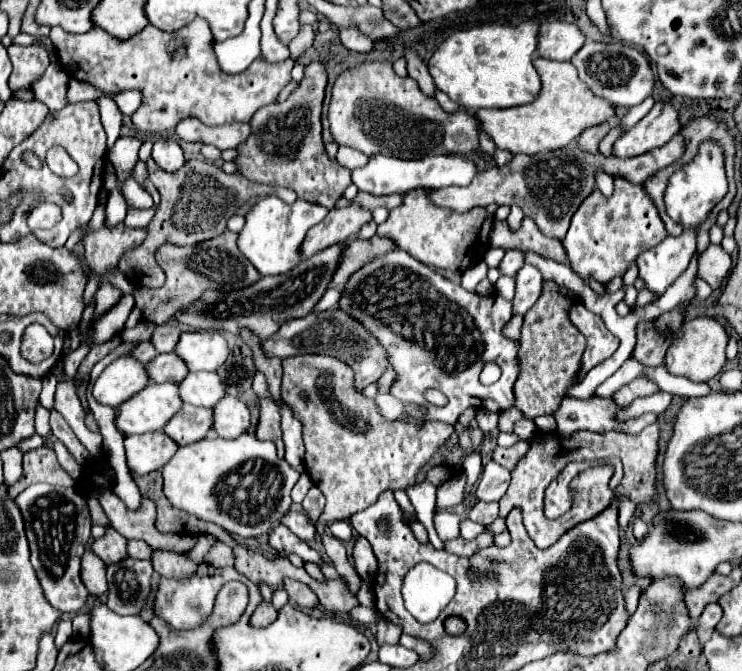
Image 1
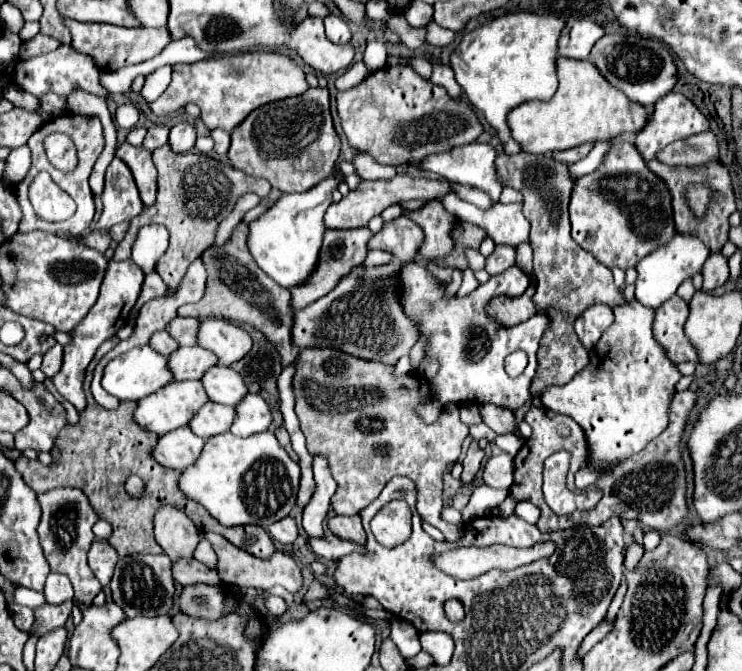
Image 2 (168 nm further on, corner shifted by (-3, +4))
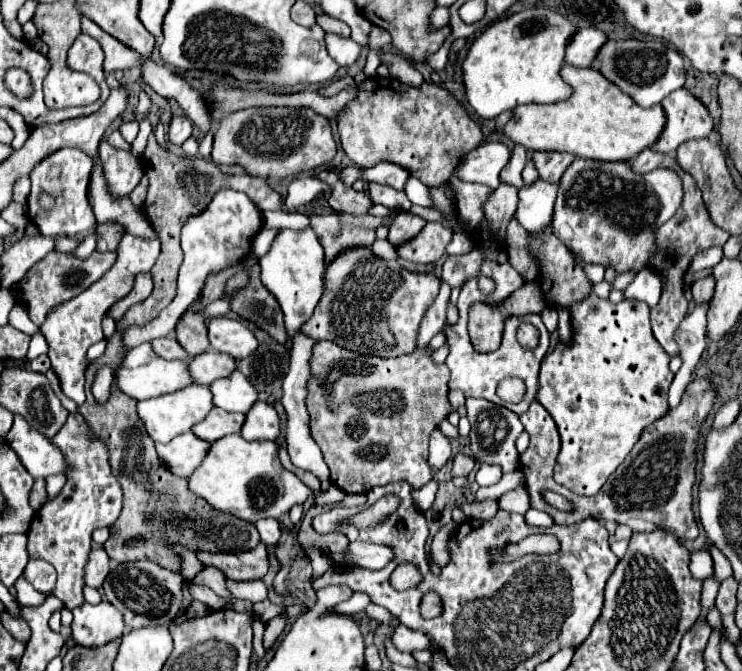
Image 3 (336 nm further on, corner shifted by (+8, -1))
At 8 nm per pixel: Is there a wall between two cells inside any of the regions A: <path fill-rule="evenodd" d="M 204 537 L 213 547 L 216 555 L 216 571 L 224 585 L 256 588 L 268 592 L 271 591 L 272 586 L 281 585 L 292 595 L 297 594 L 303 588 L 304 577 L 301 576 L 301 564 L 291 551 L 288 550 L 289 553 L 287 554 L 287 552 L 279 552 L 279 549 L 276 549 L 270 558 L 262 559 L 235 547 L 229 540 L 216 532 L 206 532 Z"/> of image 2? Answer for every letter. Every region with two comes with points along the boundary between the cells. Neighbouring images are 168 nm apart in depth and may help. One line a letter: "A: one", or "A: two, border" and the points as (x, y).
A: one

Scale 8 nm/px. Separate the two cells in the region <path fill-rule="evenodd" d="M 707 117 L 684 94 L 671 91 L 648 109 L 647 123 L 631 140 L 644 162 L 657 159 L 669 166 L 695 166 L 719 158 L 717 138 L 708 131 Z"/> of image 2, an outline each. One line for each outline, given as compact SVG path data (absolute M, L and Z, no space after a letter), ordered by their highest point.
M671 91L660 100L656 100L654 106L648 109L647 123L639 132L632 136L631 140L636 151L643 157L644 162L654 159L656 152L662 150L667 144L682 140L686 136L692 136L699 132L708 131L707 117L695 106L695 103L687 99L684 94Z
M704 131L667 144L654 159L669 166L695 166L719 157L717 138L713 132Z

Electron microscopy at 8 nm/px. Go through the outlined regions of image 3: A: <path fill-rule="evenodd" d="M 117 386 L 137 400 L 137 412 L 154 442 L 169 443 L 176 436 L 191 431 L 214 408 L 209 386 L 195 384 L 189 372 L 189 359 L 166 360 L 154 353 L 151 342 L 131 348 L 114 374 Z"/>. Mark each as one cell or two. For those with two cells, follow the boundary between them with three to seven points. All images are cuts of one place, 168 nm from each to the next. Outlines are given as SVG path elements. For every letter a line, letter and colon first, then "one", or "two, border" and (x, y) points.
A: two, border (194, 384), (192, 383), (178, 391), (137, 401)

